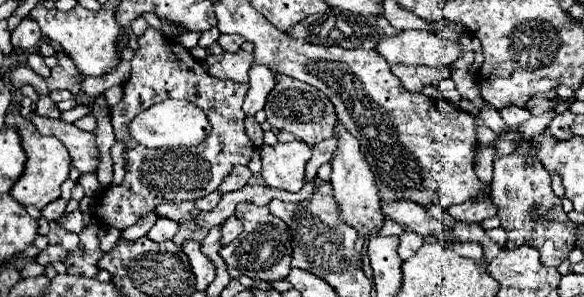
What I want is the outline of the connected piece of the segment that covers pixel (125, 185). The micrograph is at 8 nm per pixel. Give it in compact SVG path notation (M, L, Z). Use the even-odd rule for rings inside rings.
M148 26L148 30L138 36L136 42L138 50L130 60L132 72L130 78L124 82L124 98L112 108L112 126L116 132L116 140L128 144L126 178L120 186L112 184L104 188L92 208L94 218L102 226L112 226L118 230L126 230L128 226L136 224L140 216L148 214L162 202L200 200L208 196L210 192L218 190L222 180L236 164L248 164L254 154L254 144L244 130L246 114L242 110L248 84L210 76L208 70L204 70L204 64L196 60L190 50L186 50L180 42L168 40L152 26ZM168 98L184 98L198 104L208 114L212 132L202 144L192 148L146 148L128 134L132 118L136 118L156 102Z

